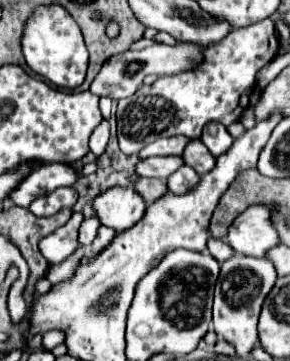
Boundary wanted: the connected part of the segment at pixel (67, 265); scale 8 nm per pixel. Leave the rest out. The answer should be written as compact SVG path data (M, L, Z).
M79 245L75 251L73 251L73 257L69 261L63 261L63 263L57 263L57 265L51 265L49 271L47 271L47 279L51 281L51 285L57 285L57 283L63 283L67 279L71 279L75 275L75 269L79 267L81 259L85 257L87 249L83 245Z

